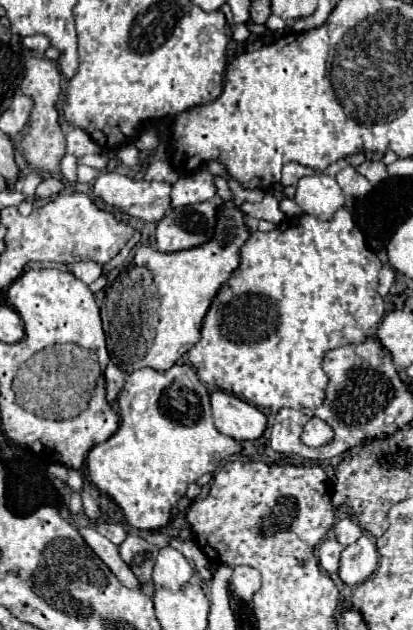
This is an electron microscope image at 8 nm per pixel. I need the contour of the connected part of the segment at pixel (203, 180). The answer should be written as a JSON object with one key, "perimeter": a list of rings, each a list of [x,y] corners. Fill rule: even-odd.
{"perimeter":[[[196,170],[172,184],[170,206],[178,208],[188,204],[198,204],[212,200],[214,196],[216,196],[216,186],[212,182],[212,174],[208,170]]]}

